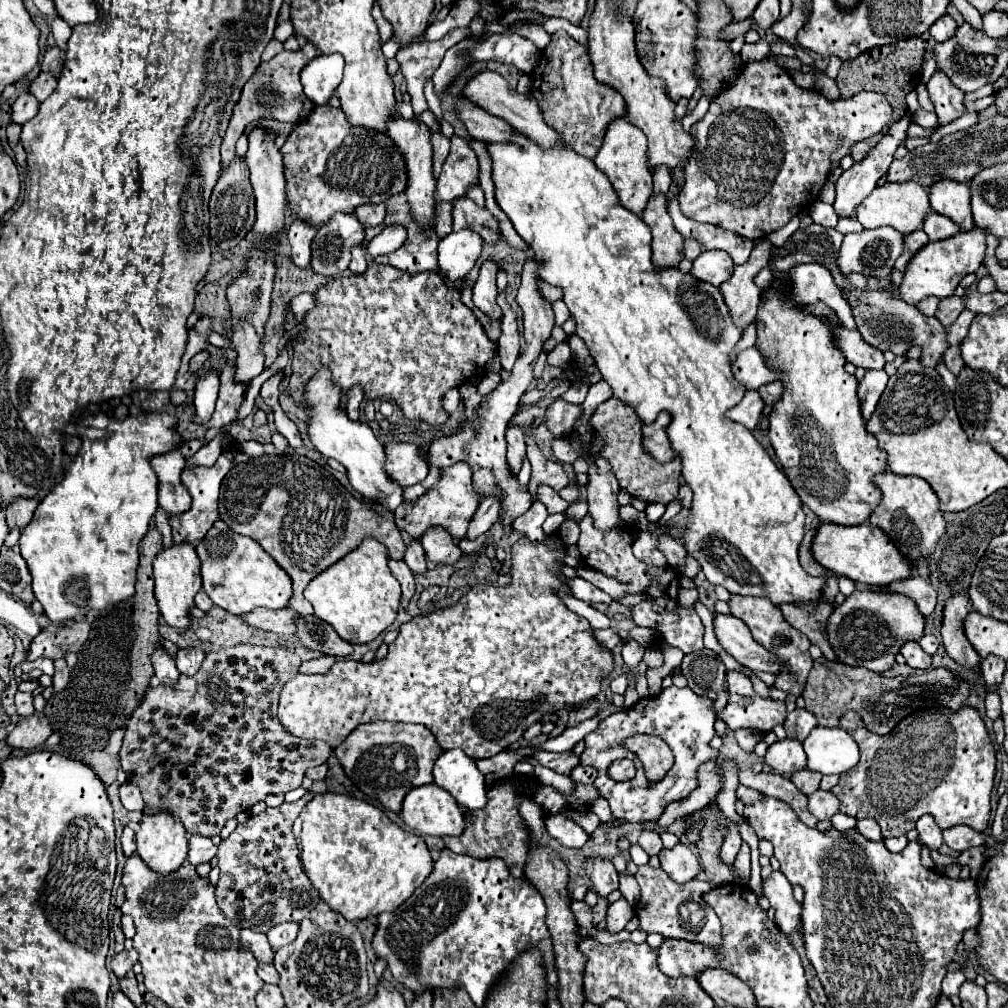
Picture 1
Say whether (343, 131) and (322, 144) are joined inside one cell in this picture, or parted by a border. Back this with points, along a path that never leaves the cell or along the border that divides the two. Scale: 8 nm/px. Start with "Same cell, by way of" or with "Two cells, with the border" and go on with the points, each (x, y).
Same cell, by way of (315, 136), (320, 145)

